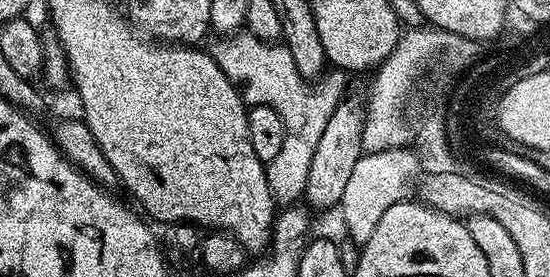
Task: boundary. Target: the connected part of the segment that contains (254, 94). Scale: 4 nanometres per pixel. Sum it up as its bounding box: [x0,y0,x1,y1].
[209,33,345,204]

